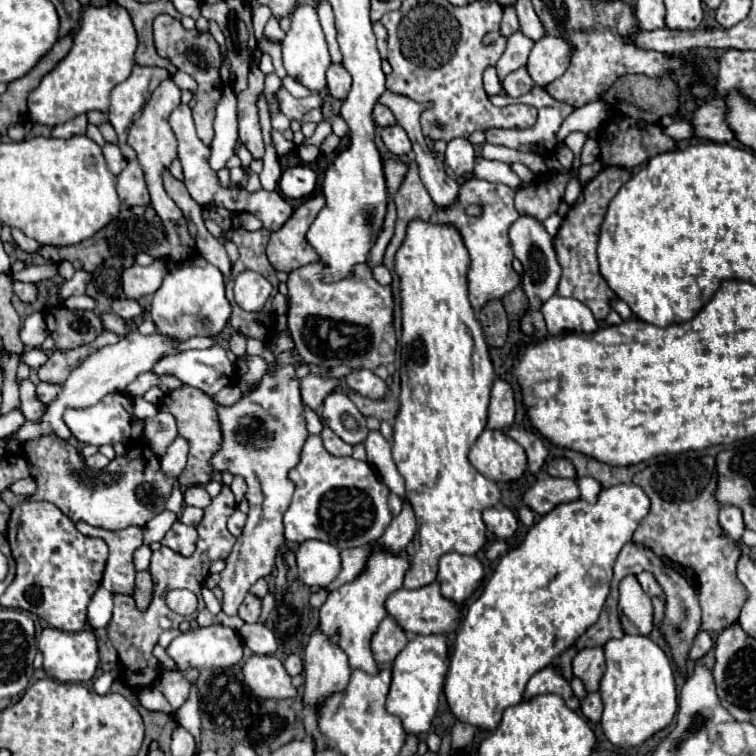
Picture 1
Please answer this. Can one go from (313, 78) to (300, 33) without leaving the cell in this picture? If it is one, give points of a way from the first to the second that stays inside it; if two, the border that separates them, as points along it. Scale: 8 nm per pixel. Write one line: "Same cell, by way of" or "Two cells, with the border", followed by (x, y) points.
Same cell, by way of (305, 57)

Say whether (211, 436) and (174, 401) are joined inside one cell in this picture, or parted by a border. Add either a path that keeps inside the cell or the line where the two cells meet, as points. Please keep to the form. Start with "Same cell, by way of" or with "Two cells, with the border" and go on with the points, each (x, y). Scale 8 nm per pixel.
Same cell, by way of (193, 418)

